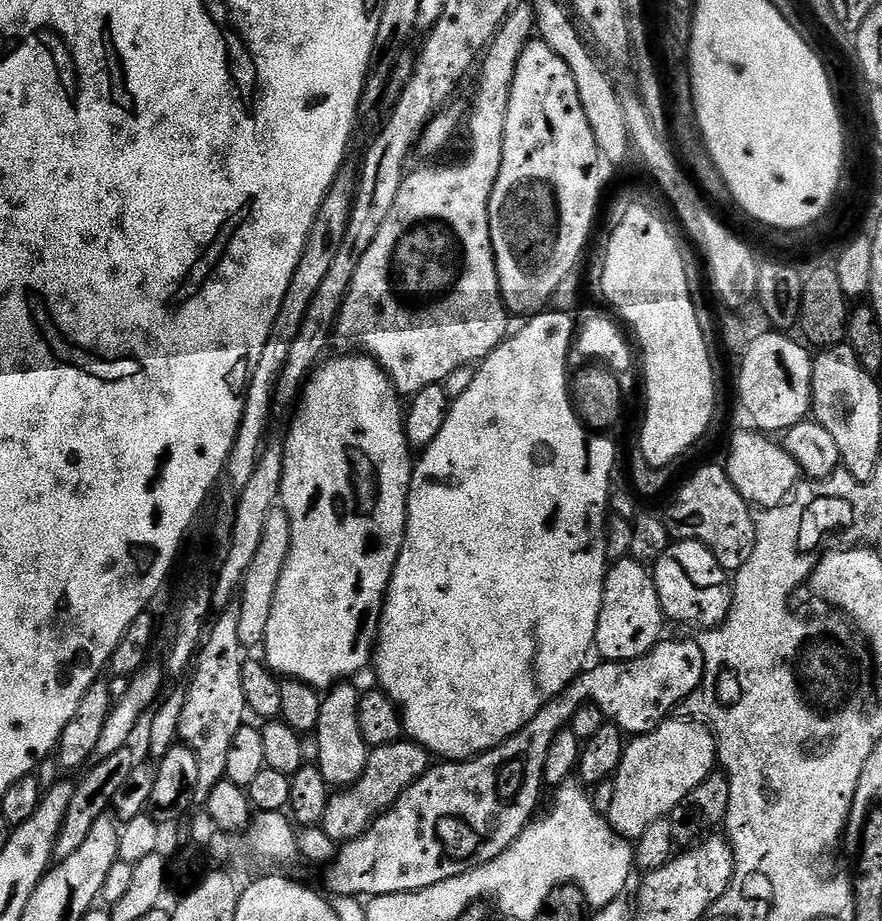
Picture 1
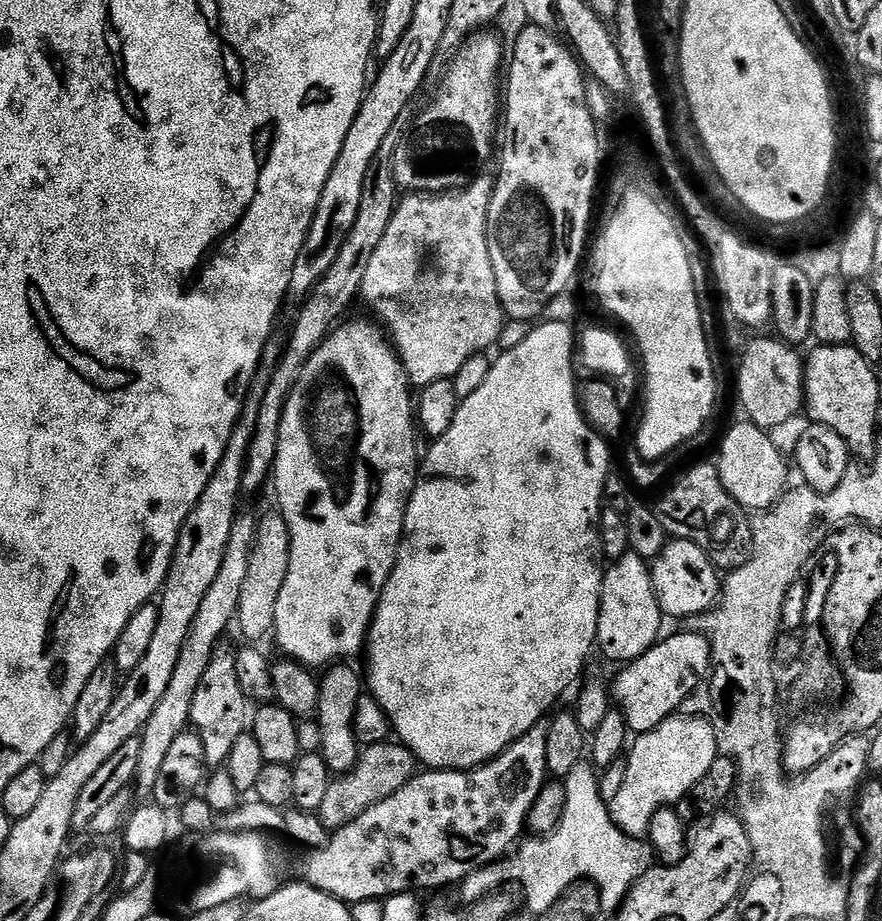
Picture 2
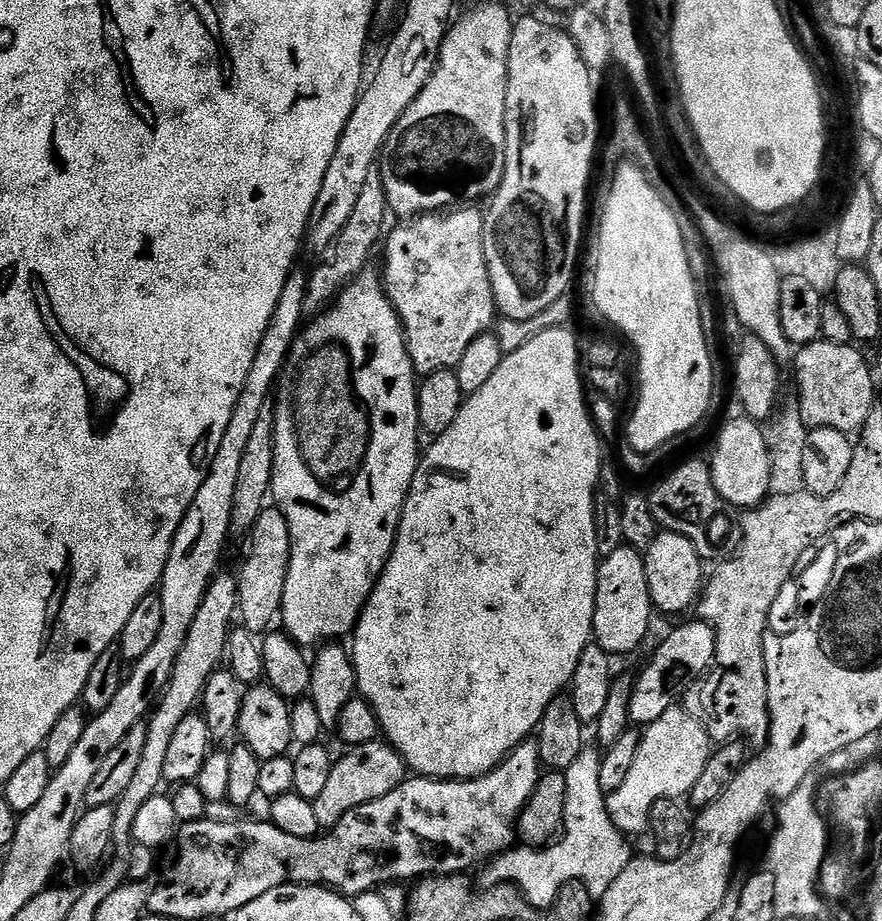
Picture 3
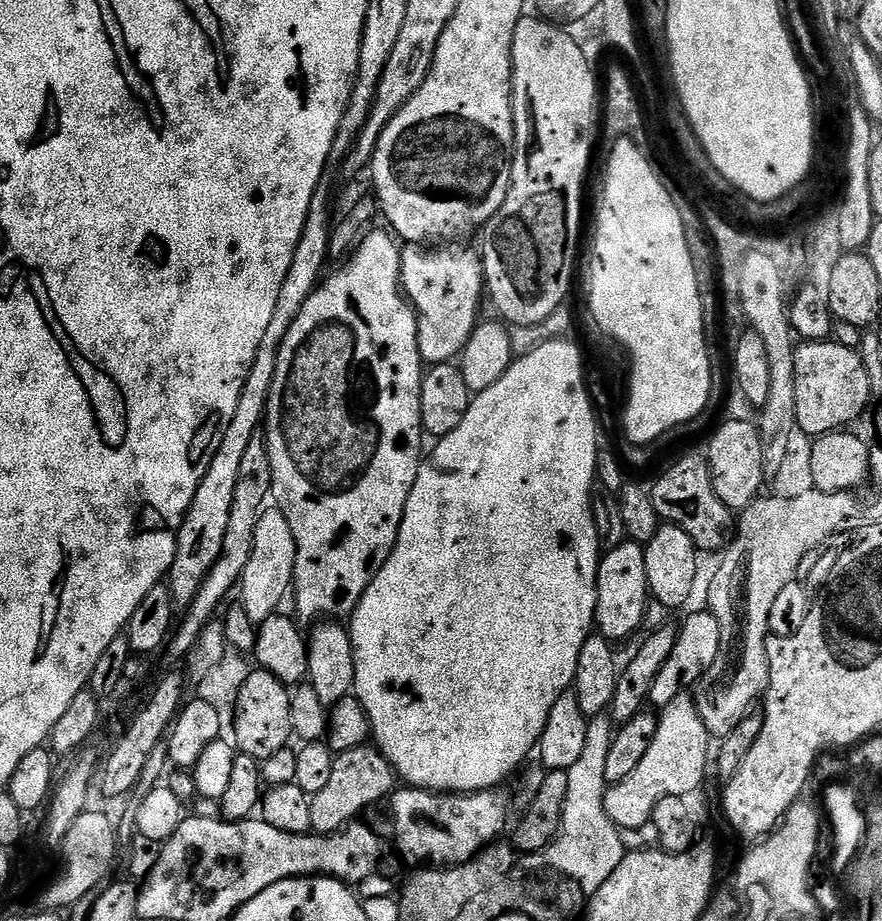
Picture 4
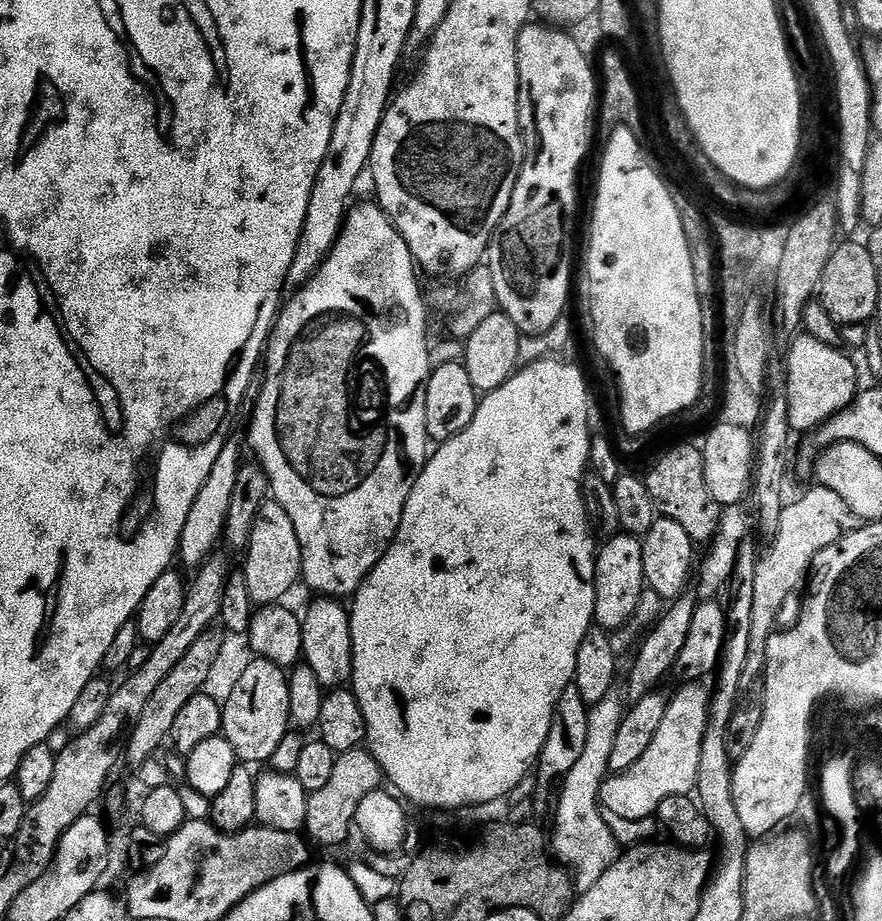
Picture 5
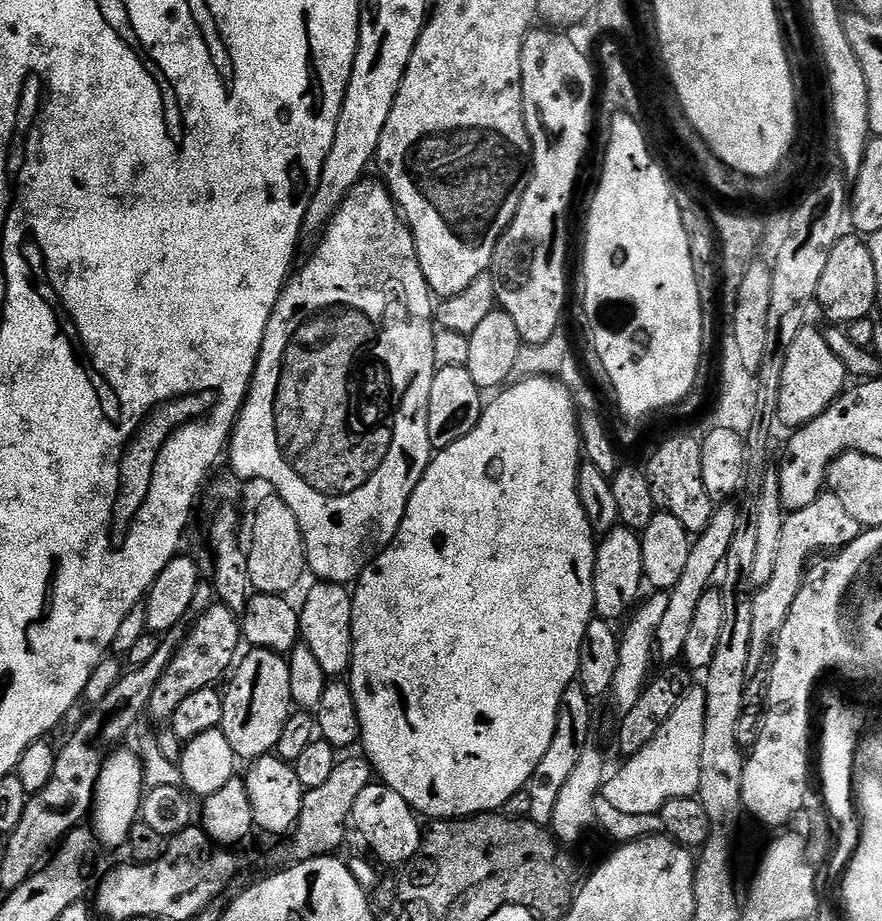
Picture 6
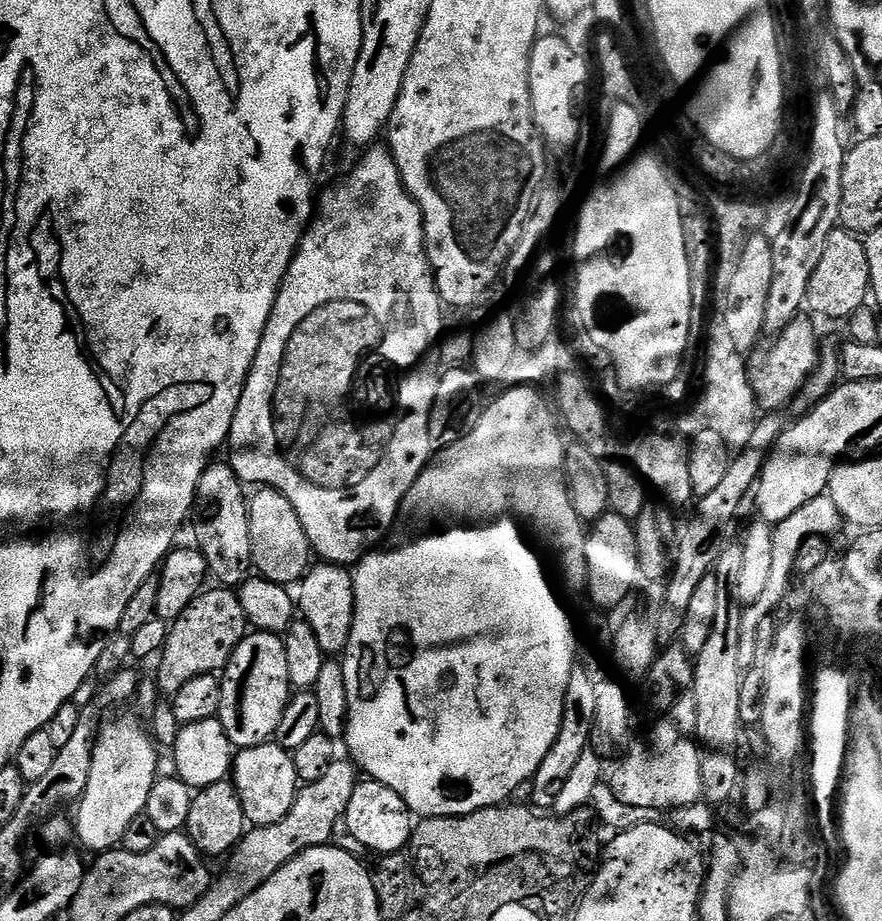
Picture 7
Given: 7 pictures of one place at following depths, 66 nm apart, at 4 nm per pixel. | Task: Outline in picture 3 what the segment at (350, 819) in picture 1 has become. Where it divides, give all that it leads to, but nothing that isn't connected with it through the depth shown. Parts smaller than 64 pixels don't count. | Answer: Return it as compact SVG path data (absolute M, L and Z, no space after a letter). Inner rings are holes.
M377 738L374 742L366 742L362 746L345 751L345 756L335 761L330 770L330 778L322 794L312 801L314 814L318 818L321 829L327 830L341 820L350 810L358 806L366 806L366 802L374 802L390 790L394 790L403 782L409 779L410 769L398 750L394 750L391 744L383 739Z

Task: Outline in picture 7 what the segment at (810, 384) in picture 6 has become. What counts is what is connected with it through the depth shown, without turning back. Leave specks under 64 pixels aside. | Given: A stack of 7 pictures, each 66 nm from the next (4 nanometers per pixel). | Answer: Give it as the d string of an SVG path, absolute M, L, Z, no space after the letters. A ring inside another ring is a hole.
M797 318L786 326L784 332L775 337L772 352L760 356L747 365L748 380L756 395L756 403L767 413L775 413L776 408L784 408L792 399L804 391L804 384L818 367L822 355L822 344L816 341L816 328L810 321Z

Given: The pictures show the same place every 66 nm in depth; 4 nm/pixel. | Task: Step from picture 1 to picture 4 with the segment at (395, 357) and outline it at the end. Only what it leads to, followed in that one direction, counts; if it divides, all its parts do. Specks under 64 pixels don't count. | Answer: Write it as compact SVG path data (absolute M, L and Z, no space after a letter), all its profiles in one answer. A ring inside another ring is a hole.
M408 246L400 253L400 286L416 310L420 356L428 366L455 361L482 316L484 261L477 249L464 247L468 246Z

